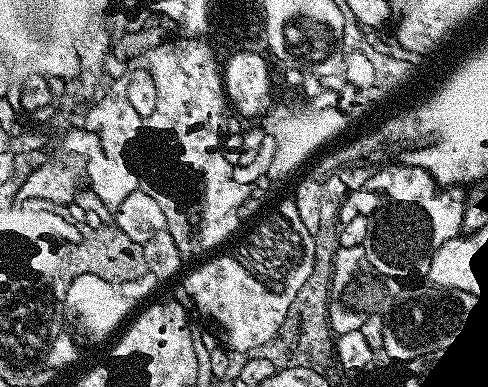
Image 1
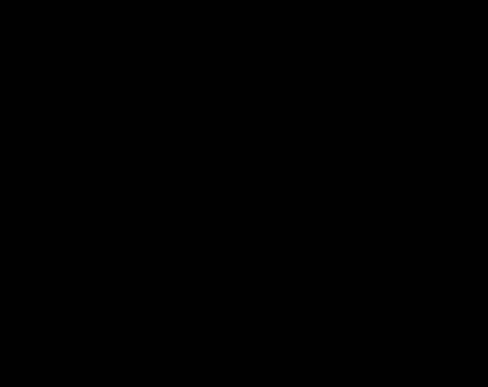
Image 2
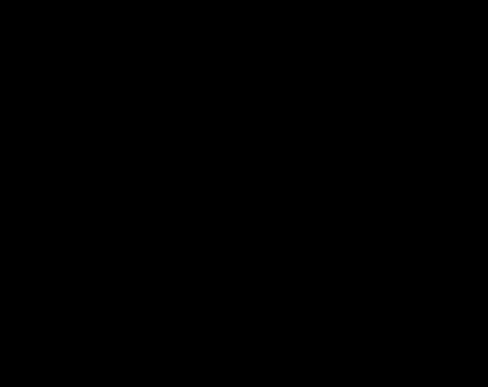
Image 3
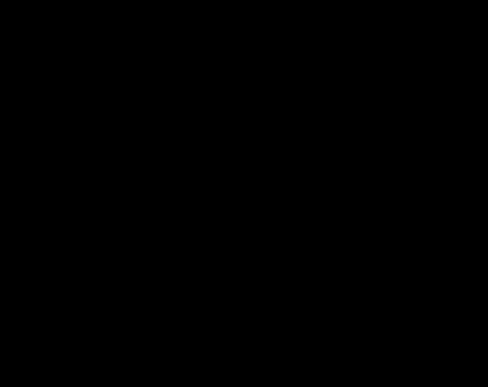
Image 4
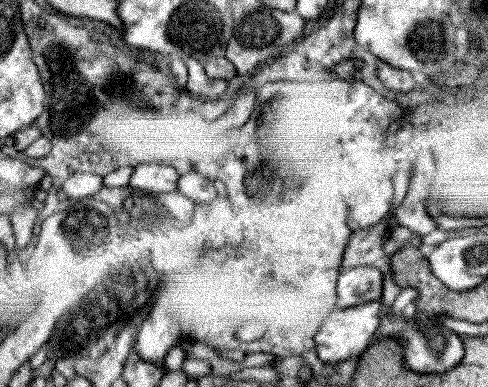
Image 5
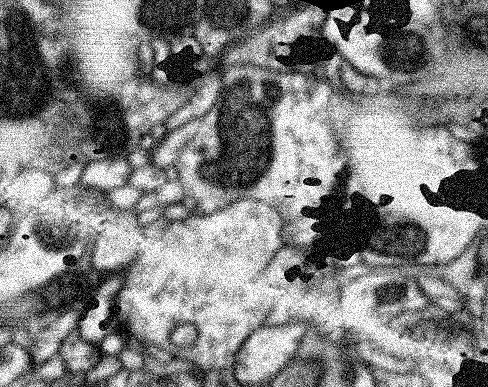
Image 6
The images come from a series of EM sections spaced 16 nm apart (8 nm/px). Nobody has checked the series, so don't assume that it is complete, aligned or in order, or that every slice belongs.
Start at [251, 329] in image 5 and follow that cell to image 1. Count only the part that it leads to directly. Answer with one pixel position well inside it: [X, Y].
[141, 97]

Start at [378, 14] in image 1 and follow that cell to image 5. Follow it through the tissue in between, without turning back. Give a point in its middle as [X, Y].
[23, 217]

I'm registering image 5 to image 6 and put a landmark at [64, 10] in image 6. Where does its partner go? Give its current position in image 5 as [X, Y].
[98, 32]

